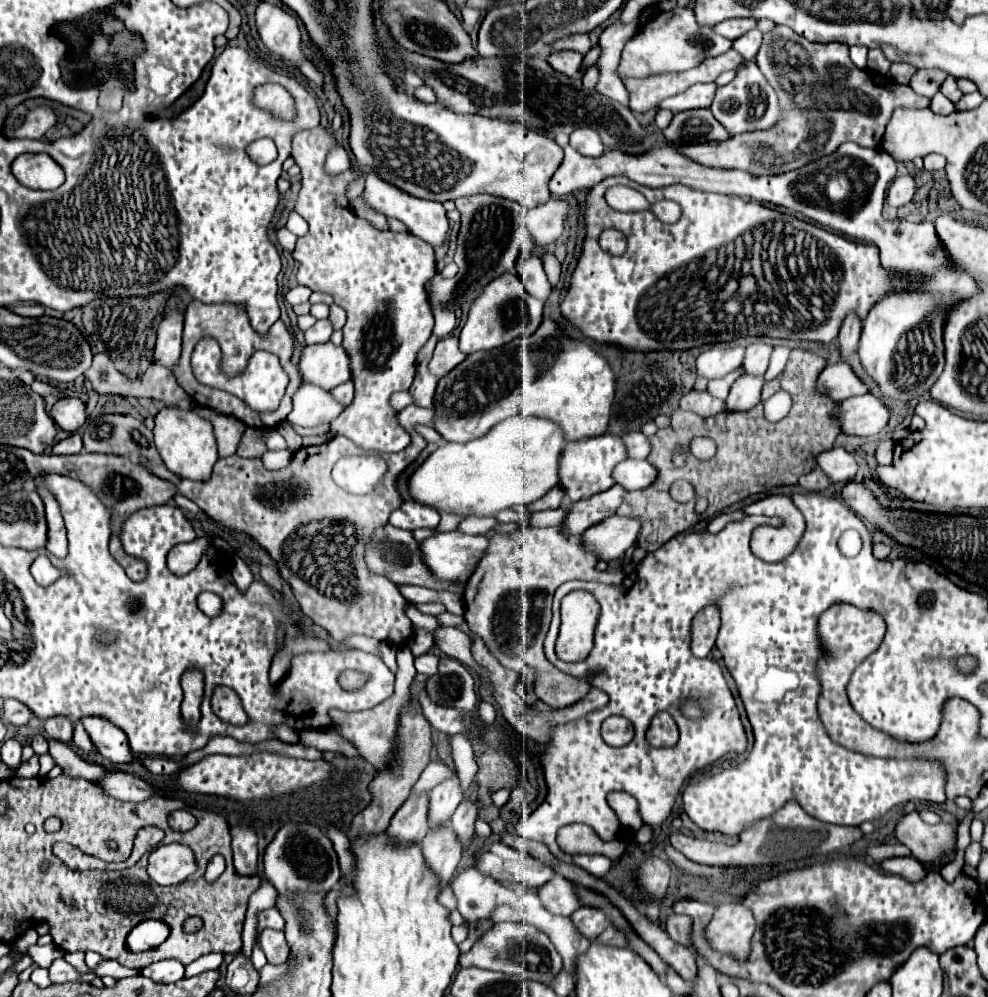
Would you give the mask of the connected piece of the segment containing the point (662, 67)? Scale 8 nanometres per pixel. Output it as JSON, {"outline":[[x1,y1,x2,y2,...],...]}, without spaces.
{"outline":[[676,8,670,12,660,12,648,20,638,34,624,46,618,74,620,76,648,76,658,72,678,72,690,70,704,62,706,58,720,56,732,48,728,38,714,34,712,28,702,28,696,24,694,12,688,8]]}

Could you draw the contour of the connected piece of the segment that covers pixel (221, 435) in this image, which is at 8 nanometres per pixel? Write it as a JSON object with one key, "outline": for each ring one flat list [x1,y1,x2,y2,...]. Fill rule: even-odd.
{"outline":[[198,406,196,412,210,420,212,426,214,426,214,434,216,434,216,442,218,442,218,456,220,458,226,458,226,456,232,456,236,454,236,448,238,448,238,442,246,430,244,424,236,422,236,418,230,418,230,416,220,416,218,412,210,410,210,408,202,408]]}

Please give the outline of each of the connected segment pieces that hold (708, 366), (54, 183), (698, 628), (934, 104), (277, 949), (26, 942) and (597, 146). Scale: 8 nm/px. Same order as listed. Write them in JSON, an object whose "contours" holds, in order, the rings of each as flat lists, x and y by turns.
{"contours":[[[714,344,708,346,698,358,696,358,696,374,704,376,706,380,722,378,730,372,734,372,744,358,744,346,740,344]],[[22,154,12,163,12,173,32,190,54,190,64,184,64,170,48,154]],[[716,608,700,610,692,620,692,654,698,658,706,658,716,642,720,628,720,612]],[[940,92,930,98,930,110,934,110,936,114,950,114,950,112,956,112,954,104,952,104,950,100,946,100]],[[262,930,260,934,260,946,268,958,268,964,284,964,288,958,288,946,284,940,284,934,280,930]],[[30,926,30,928,28,928,28,930,26,930,18,940,16,940,18,950,26,952,30,944,36,944,36,940,38,940,38,932,36,932,36,928,34,928,34,926]],[[578,128,570,134,570,146,584,156,600,156,604,152,604,144,598,138,596,130]]]}

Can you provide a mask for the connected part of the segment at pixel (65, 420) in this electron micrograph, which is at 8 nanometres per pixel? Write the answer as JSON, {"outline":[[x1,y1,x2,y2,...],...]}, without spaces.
{"outline":[[60,398,52,410,50,410,52,420,66,432,76,432,84,422,86,422,86,412,84,412,84,402,78,398]]}

